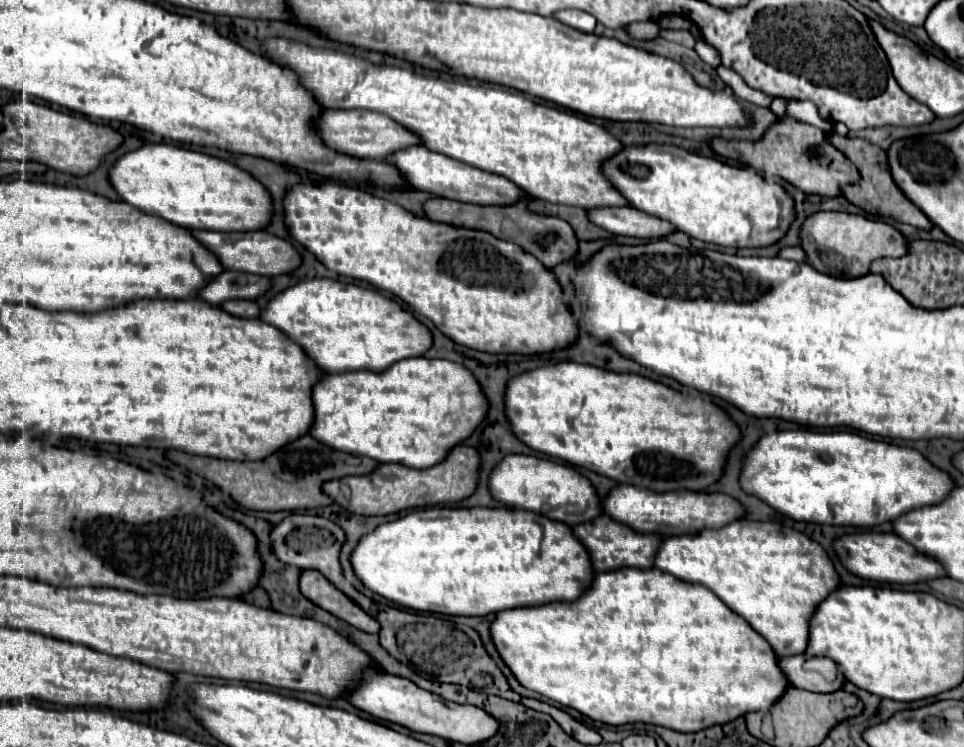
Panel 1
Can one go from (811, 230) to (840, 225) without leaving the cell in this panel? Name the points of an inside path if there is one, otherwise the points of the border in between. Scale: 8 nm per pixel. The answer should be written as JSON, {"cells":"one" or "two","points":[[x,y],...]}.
{"cells":"one","points":[[825,229]]}

